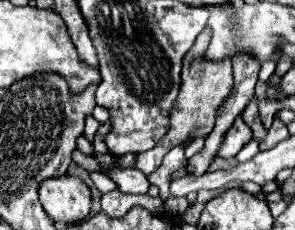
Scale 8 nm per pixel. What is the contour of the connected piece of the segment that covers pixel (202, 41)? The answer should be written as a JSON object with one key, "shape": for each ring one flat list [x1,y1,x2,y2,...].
{"shape":[[206,27,196,43,192,45,192,49,186,53,184,57,184,65,182,65,182,87,180,87,180,95,174,103,174,111,172,111,172,123,170,123,170,131,156,143,154,149,150,151,144,151,138,155,138,161,136,161,136,169,140,169,142,173,150,175,152,171,156,171,160,165,162,165,162,159,164,155,176,147,176,145,182,145,188,135,194,135,194,137,204,137,212,131,214,127,214,119,216,119,216,111,220,109,220,105,224,103,224,99,232,93,232,87,234,87,234,75,232,75,232,61,230,59,222,59,222,61,208,61,204,57,206,49,208,49,208,43,210,43,210,27]]}

